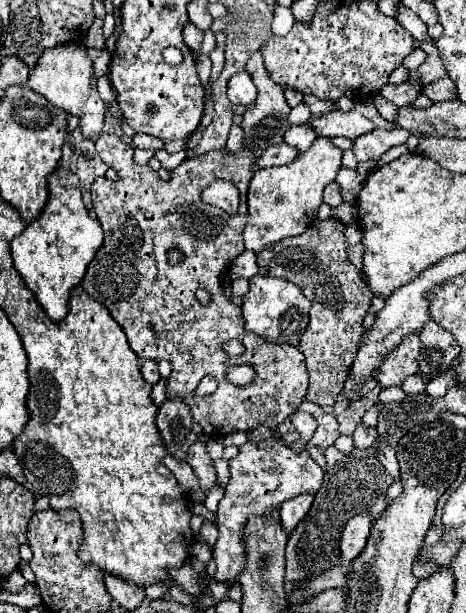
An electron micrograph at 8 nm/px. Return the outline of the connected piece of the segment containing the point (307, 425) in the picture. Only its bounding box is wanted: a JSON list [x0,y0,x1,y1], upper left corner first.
[289,416,317,452]

